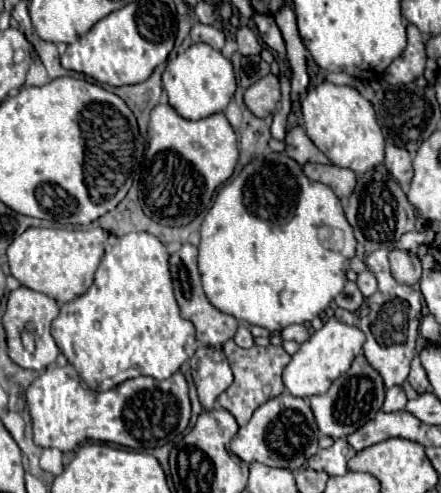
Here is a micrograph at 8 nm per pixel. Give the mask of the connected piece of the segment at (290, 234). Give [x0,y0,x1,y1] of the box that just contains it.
[199,152,355,332]

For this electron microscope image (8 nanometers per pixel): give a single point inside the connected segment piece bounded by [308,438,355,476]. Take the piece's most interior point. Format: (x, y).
(333, 460)

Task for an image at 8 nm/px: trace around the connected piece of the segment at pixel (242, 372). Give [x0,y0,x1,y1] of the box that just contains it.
[217,340,291,426]

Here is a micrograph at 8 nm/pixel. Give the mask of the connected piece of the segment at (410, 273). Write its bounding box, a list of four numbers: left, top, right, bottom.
[389,250,421,286]

